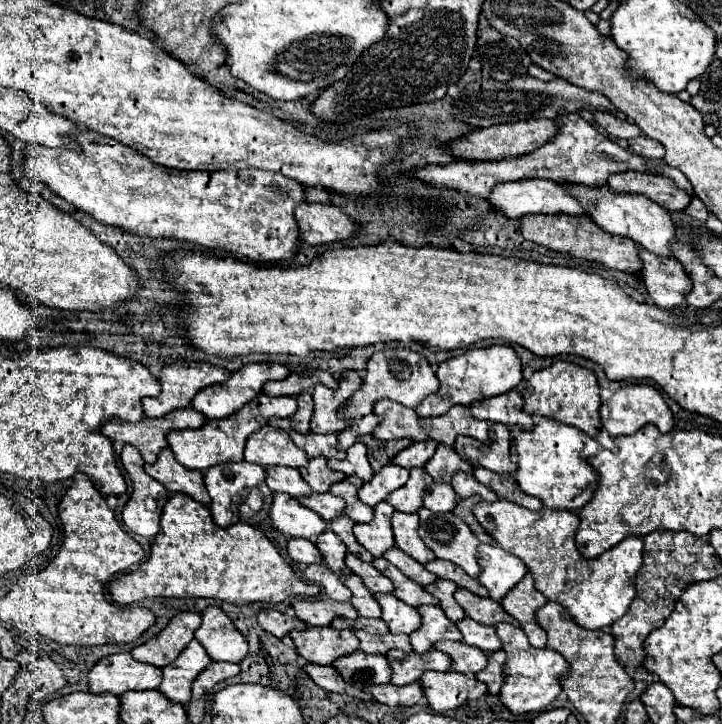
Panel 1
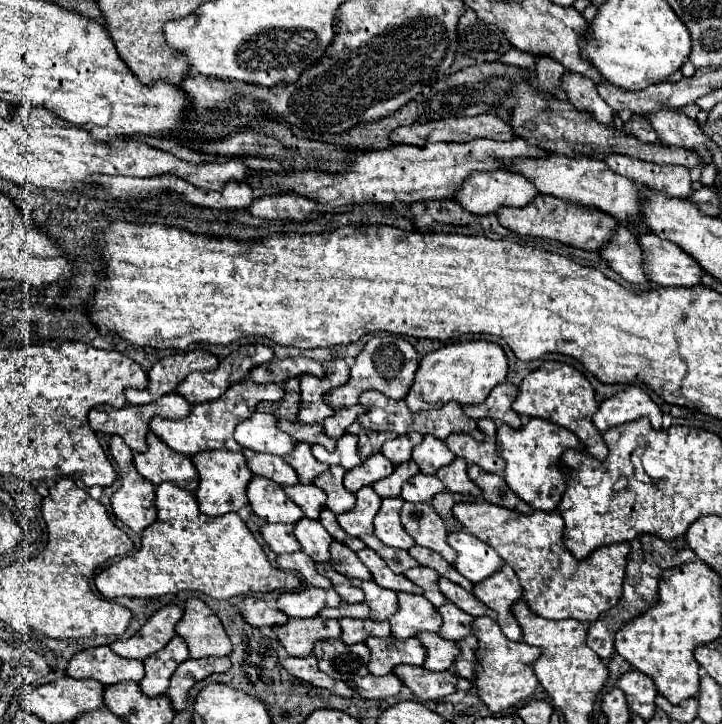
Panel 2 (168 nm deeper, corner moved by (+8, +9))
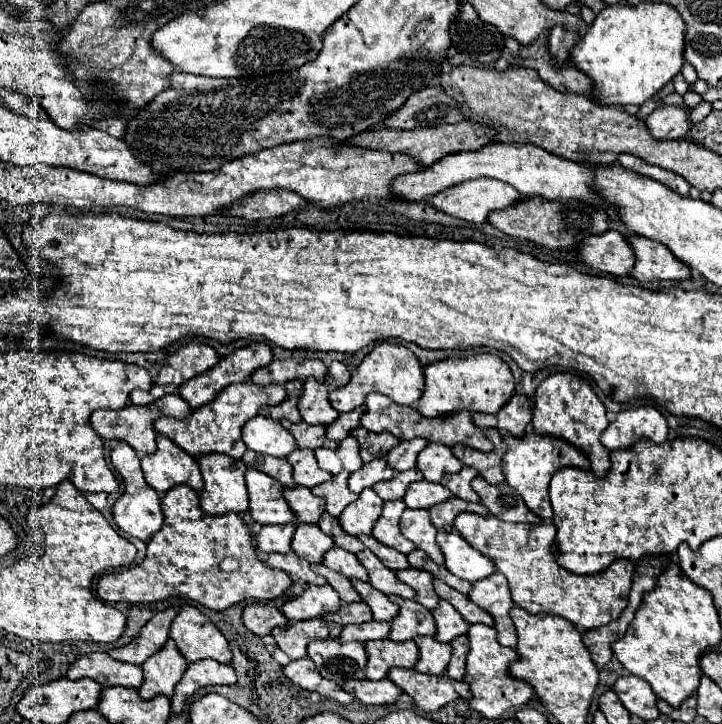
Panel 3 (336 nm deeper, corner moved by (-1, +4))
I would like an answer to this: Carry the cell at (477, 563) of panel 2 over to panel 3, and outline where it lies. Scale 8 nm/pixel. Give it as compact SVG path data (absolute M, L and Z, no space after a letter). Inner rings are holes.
M439 531L437 543L441 545L445 555L445 567L459 579L475 583L495 573L493 559L489 559L487 555L477 551L473 545L469 545L457 531L453 533Z

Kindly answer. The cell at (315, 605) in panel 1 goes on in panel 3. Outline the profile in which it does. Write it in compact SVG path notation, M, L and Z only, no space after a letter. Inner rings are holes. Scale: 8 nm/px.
M307 585L307 589L301 595L285 601L285 605L281 607L283 615L289 621L307 621L339 609L341 609L341 599L331 585L323 585L323 587Z

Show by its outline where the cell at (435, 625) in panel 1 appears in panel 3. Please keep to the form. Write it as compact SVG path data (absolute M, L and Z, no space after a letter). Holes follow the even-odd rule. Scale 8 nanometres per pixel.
M399 595L389 597L393 603L399 605L399 615L391 621L391 635L393 641L409 641L419 635L435 635L437 625L433 613L417 601L403 599Z

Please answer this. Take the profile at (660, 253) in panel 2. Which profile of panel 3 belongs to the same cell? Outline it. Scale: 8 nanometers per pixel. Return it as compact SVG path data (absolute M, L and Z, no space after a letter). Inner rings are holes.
M639 235L629 237L629 243L637 255L631 271L637 281L685 281L691 277L691 269L661 243Z

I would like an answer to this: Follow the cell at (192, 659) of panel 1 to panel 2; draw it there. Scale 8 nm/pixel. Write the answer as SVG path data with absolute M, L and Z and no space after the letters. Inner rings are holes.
M174 636L160 652L150 654L144 660L144 678L138 682L142 694L158 696L166 694L170 676L174 674L176 666L188 658L188 648L180 636Z

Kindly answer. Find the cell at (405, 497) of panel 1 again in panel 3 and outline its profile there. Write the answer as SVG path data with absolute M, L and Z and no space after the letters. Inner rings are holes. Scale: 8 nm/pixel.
M413 467L413 469L405 471L405 473L395 473L393 479L377 483L373 489L383 501L397 501L397 499L403 499L407 487L413 481L421 481L422 479L423 473L417 467Z

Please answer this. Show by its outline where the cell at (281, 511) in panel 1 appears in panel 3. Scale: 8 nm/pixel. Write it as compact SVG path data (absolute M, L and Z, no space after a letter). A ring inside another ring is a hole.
M249 467L245 473L245 481L251 501L249 511L257 523L297 523L295 513L283 499L283 485L277 479Z

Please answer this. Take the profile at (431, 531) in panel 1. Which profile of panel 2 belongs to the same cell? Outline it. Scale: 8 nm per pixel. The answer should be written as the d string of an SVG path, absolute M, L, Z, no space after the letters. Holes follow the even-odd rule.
M404 502L402 510L400 510L400 522L402 522L404 530L414 538L416 544L438 552L450 564L454 562L456 554L454 554L454 550L450 550L450 546L446 542L444 522L442 522L442 518L438 518L438 514L434 512L434 508L430 504Z

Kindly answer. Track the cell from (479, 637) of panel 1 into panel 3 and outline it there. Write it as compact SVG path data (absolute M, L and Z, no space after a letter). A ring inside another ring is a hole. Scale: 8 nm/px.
M441 601L439 609L433 611L433 617L435 617L435 623L437 623L435 639L441 641L441 643L451 643L455 637L465 635L471 627L465 619L461 619L459 611L455 611L451 607L451 603L447 603L447 601Z

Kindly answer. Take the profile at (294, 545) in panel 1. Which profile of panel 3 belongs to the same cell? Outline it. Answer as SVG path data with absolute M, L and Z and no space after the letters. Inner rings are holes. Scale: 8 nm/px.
M263 525L257 533L257 549L261 553L291 553L291 539L295 533L295 525Z

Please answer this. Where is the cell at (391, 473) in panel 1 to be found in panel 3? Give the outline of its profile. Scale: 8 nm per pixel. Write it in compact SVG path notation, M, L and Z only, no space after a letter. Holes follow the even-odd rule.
M375 459L371 463L367 463L361 471L351 473L349 477L349 489L353 493L361 493L367 487L373 487L379 481L387 481L395 475L395 471L391 471L391 467L387 465L385 459Z

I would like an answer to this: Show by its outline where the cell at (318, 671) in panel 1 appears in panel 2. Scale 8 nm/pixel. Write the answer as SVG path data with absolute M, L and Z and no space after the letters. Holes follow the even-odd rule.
M308 654L304 658L292 658L292 656L288 656L288 658L280 660L280 664L284 666L284 670L288 674L296 676L298 680L304 680L304 682L308 682L312 686L318 686L318 688L326 688L332 694L338 694L338 696L344 696L344 698L354 696L354 690L350 690L344 682L332 680L330 676L326 676L324 672L318 670L314 654Z

